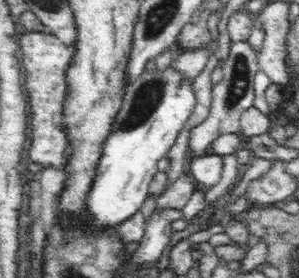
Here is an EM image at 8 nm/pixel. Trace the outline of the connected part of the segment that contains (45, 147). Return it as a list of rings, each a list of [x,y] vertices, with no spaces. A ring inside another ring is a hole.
[[[27,32],[20,35],[21,67],[26,92],[30,97],[30,131],[32,141],[28,157],[32,163],[47,167],[63,168],[67,163],[70,134],[67,133],[66,99],[70,95],[67,73],[75,59],[74,48],[66,46],[58,37],[44,32]]]

